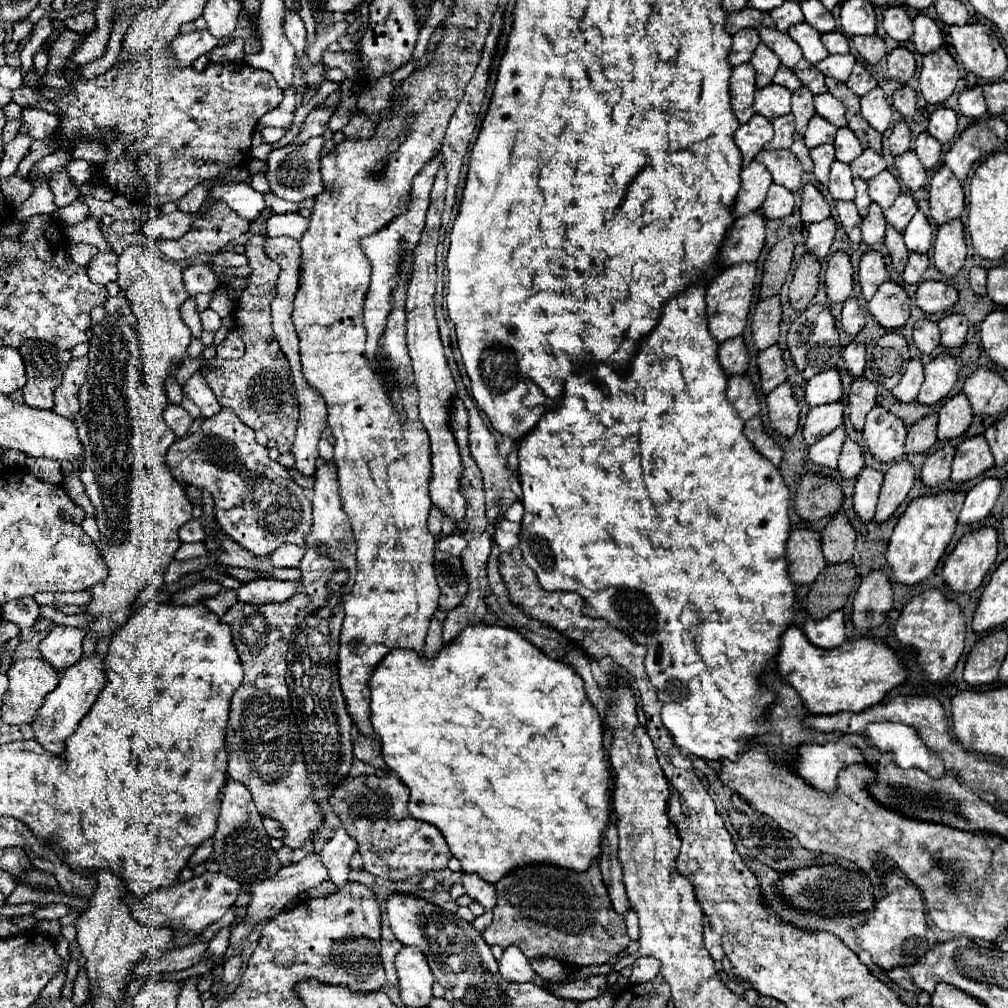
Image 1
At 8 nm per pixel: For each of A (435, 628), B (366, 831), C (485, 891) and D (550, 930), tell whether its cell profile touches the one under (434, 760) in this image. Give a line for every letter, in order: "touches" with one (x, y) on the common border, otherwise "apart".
A: touches (435, 654)
B: touches (420, 819)
C: touches (479, 876)
D: touches (546, 862)

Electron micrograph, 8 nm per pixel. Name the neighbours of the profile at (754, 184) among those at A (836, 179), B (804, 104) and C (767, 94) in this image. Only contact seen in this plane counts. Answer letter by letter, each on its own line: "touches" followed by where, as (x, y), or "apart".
A: apart
B: apart
C: apart

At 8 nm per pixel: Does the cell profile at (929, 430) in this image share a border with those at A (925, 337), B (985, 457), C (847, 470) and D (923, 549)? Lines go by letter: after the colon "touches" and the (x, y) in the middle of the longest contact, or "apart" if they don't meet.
A: apart
B: apart
C: apart
D: apart

